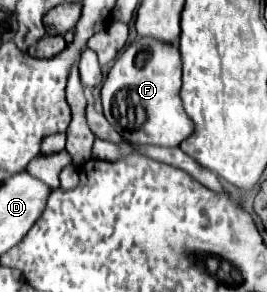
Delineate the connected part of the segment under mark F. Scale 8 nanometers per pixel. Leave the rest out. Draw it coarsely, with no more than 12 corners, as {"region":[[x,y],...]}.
{"region":[[137,38],[103,82],[105,118],[129,144],[175,148],[181,56]]}

